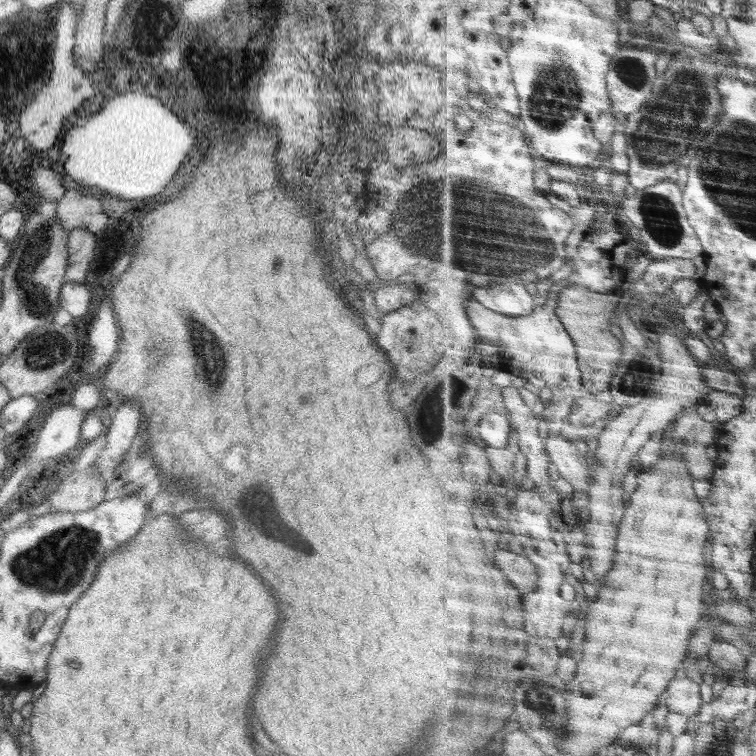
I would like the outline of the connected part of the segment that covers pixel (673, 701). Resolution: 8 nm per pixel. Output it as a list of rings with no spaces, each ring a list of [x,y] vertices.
[[[681,675],[671,682],[672,688],[662,696],[667,702],[670,712],[697,715],[705,703],[702,700],[700,684],[687,676]]]

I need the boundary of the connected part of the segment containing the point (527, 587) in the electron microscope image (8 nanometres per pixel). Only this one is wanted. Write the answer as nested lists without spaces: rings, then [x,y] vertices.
[[[509,549],[497,550],[494,554],[498,567],[522,592],[534,592],[538,588],[539,570],[536,570],[536,564],[527,555],[516,554]]]

